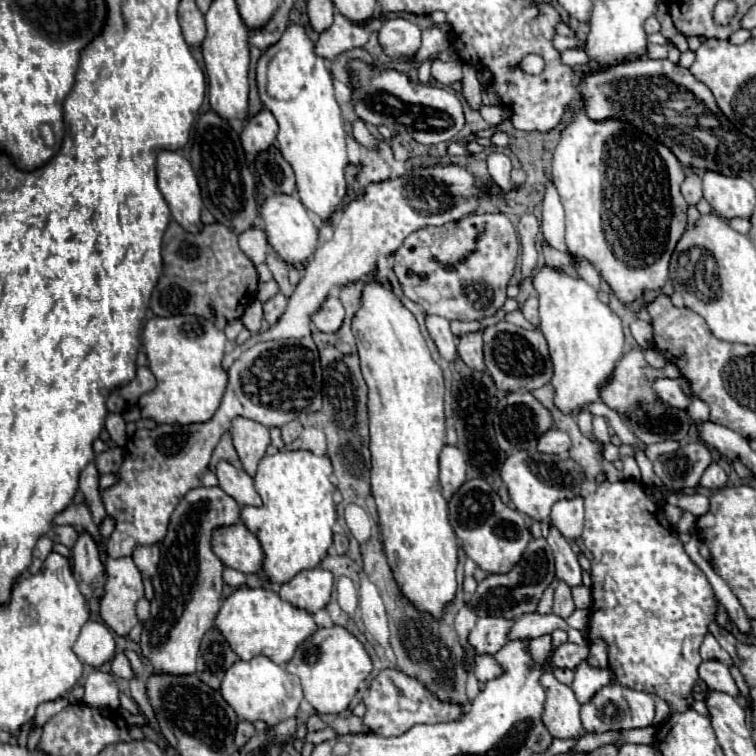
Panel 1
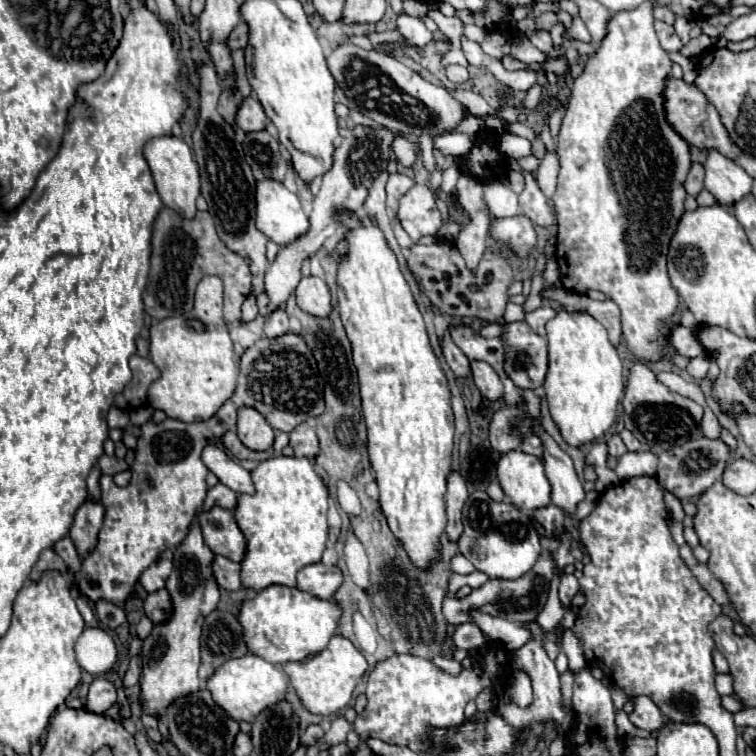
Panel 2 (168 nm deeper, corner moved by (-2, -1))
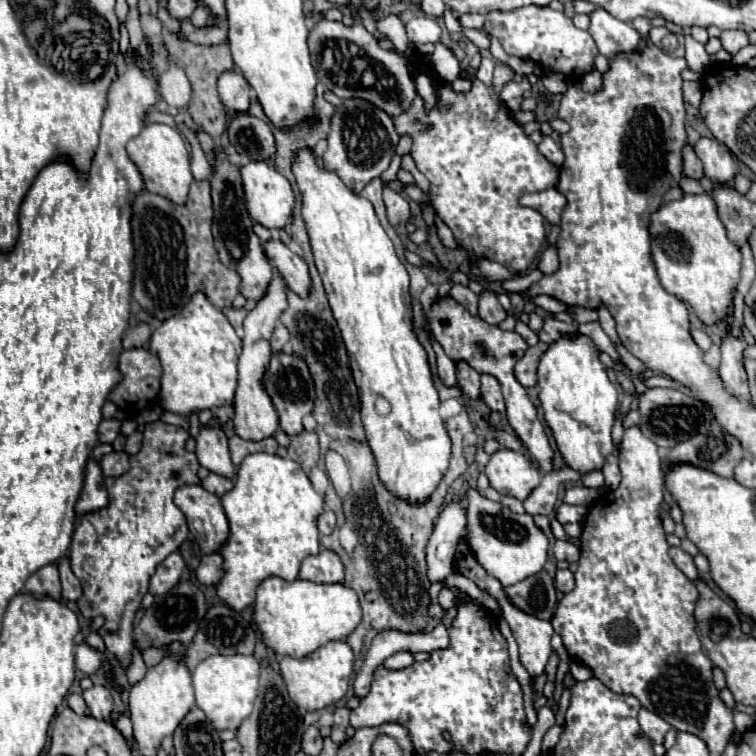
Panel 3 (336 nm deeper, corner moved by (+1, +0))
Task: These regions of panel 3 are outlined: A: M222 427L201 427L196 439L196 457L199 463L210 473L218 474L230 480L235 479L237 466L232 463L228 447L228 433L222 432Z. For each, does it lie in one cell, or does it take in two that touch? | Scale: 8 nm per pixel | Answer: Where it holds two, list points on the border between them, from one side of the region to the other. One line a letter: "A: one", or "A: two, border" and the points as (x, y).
A: one

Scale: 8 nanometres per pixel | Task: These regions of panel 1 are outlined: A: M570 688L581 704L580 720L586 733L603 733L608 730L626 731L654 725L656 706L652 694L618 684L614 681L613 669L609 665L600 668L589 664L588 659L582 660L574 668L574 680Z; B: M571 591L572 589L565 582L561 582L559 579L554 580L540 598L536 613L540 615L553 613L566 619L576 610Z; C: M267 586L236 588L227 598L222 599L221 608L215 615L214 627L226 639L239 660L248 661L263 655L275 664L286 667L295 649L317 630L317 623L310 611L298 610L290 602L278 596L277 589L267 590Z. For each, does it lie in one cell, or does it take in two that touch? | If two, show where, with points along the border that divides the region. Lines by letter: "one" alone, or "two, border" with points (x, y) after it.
A: two, border (613, 681), (611, 680), (603, 685), (588, 701), (581, 705)
B: two, border (559, 580), (553, 589), (552, 612)
C: one

